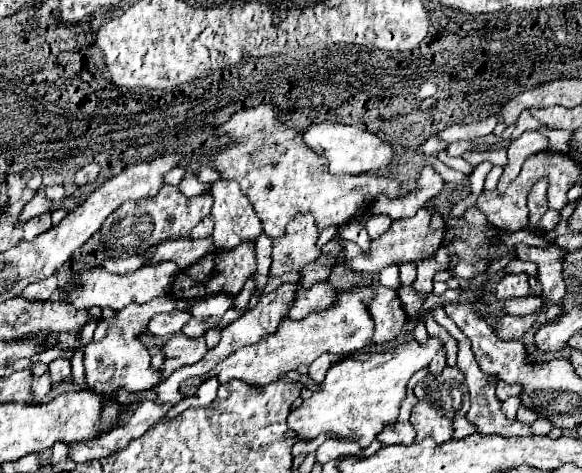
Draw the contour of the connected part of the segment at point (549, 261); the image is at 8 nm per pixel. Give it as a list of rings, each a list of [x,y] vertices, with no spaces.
[[[517,245],[517,257],[521,261],[533,261],[537,265],[539,281],[543,285],[541,297],[547,303],[555,303],[563,307],[565,297],[565,281],[561,275],[561,261],[563,255],[555,245],[549,247],[529,247],[529,245]]]

